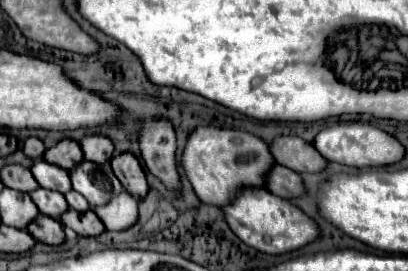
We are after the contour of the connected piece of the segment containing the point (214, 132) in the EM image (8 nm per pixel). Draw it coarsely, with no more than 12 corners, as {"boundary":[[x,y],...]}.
{"boundary":[[192,129],[182,169],[200,201],[262,187],[274,157],[260,137]]}

